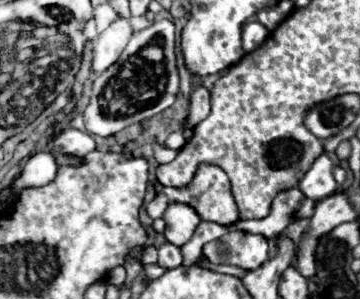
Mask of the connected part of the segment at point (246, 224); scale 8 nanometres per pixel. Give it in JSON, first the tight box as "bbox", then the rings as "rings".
{"bbox":[232,188,304,240],"rings":[[[298,188],[284,190],[274,198],[272,210],[266,218],[262,218],[262,220],[240,220],[232,228],[242,230],[242,232],[260,234],[266,240],[278,240],[284,236],[288,224],[292,222],[292,212],[296,212],[300,208],[302,200],[304,200],[304,196]]]}

